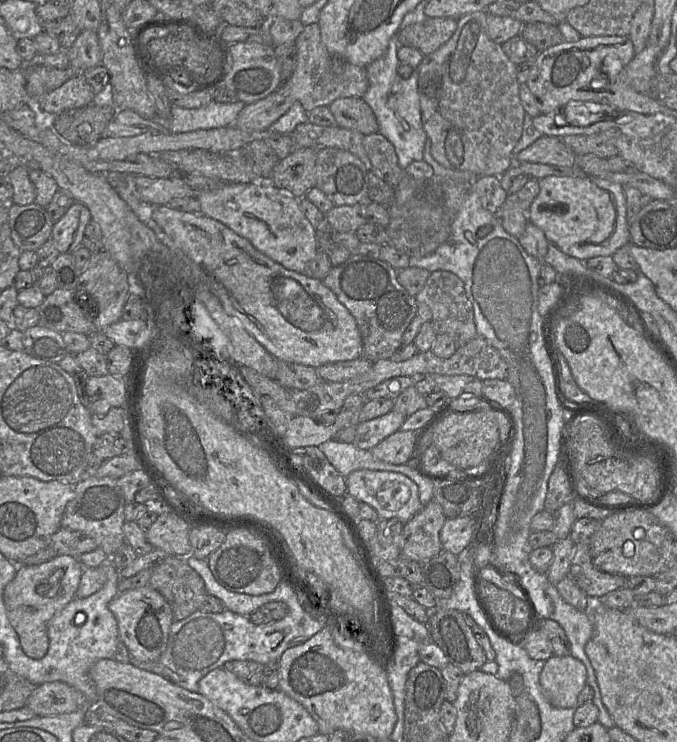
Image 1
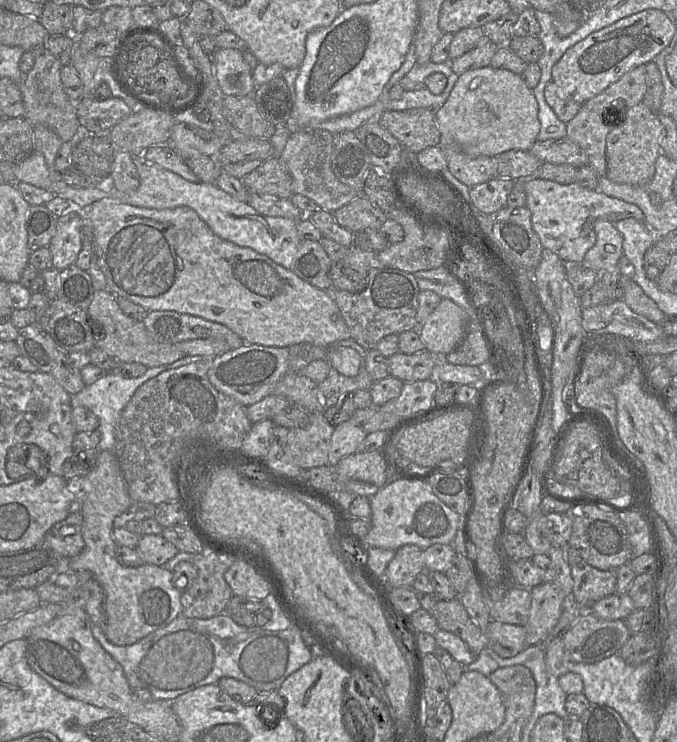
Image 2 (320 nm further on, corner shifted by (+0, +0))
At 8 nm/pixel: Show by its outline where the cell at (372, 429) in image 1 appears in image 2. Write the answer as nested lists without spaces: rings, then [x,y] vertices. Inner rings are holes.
[[[349,421],[335,426],[330,439],[328,465],[336,466],[343,457],[355,453],[366,436],[364,430]]]

